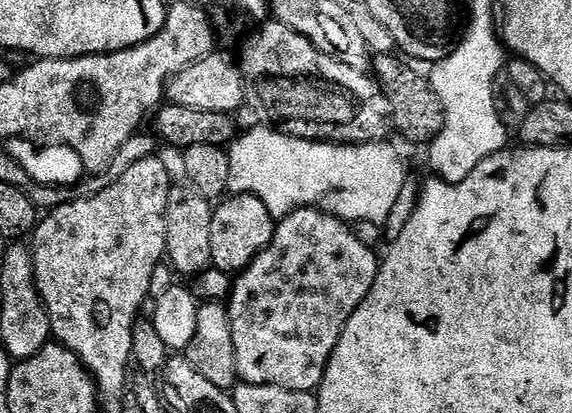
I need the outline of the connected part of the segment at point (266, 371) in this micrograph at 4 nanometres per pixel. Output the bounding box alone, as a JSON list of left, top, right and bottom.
[226,207,378,392]

